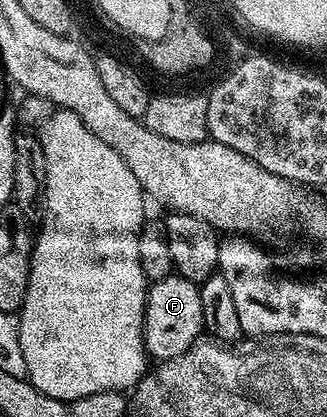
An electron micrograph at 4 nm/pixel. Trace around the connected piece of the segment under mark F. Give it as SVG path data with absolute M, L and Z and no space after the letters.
M172 274L154 281L147 289L147 305L143 315L143 341L152 361L162 362L185 354L204 335L199 285L184 276Z

